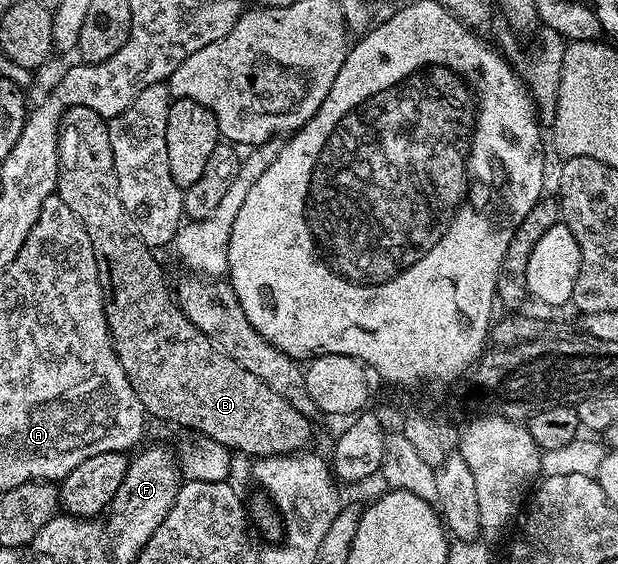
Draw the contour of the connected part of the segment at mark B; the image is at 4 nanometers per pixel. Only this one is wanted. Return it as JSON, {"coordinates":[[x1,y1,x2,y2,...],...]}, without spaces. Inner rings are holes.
{"coordinates":[[87,104,66,108,61,119,61,129,57,135,57,191,55,195,63,202,67,202,67,206,71,206,71,210,75,210,79,222,83,222,83,230,87,230,87,238,91,238,91,246,95,250,95,262,99,270,99,282,105,299,105,317,109,323,109,336,113,339,113,349,119,358,119,366,123,366,135,394,139,394,139,402,143,402,146,413,152,419,154,416,157,420,170,420,171,423,178,424,181,428,190,428,190,433,207,436,215,442,219,442,224,448,230,449,234,453,242,452,245,456,251,456,250,458,287,455,291,452,302,451,308,445,305,443,309,440,310,417,295,410,295,406,291,406,291,402,287,402,287,398,279,398,279,394,275,394,275,390,271,390,271,386,267,386,267,382,263,382,263,378,255,378,255,374,251,374,251,370,243,370,243,366,239,366,239,362,235,362,235,358,223,354,223,350,219,350,215,346,215,342,211,342,211,338,207,338,207,334,203,334,203,330,199,330,185,317,174,293,172,291,169,293,169,288,165,285,165,272,161,269,160,262,153,257,156,256,154,249,148,248,143,242,143,238,139,238,139,234,135,234,135,226,123,206,123,198,119,198,119,178,115,174,115,158,111,154,109,126,106,117,104,115,101,117,97,112,100,111,96,107]]}

